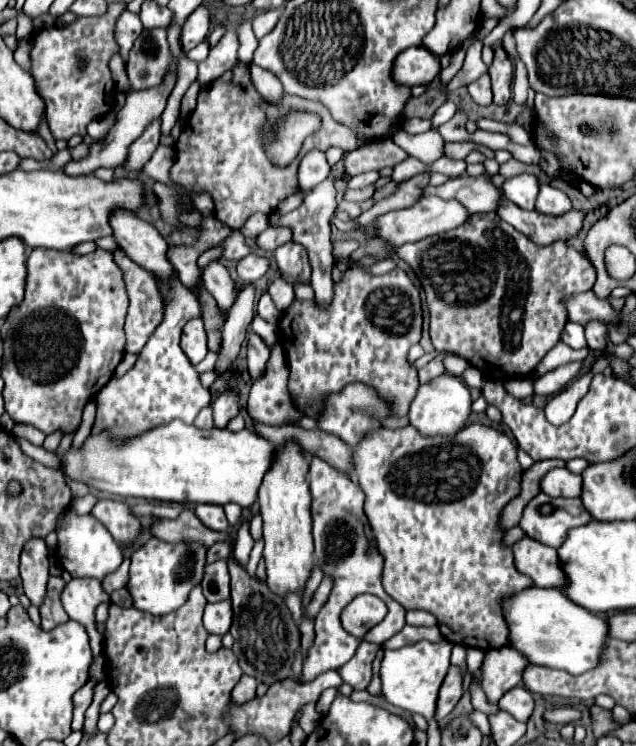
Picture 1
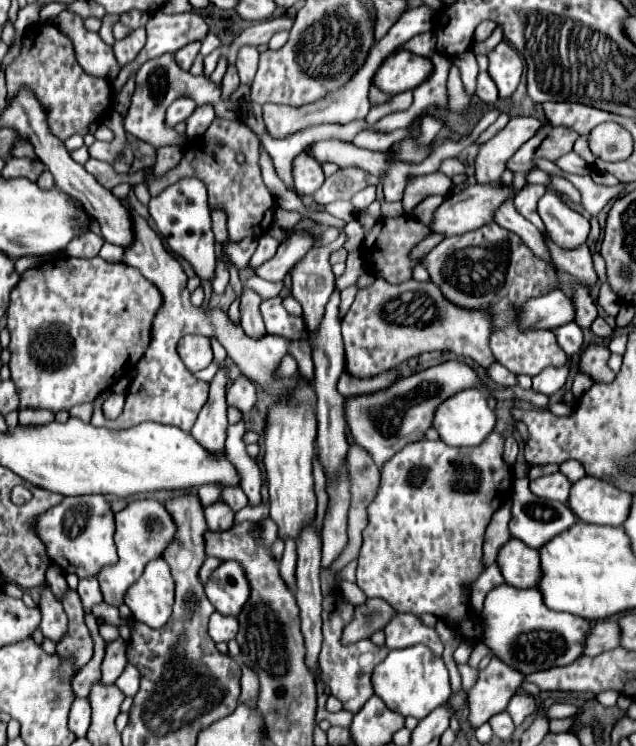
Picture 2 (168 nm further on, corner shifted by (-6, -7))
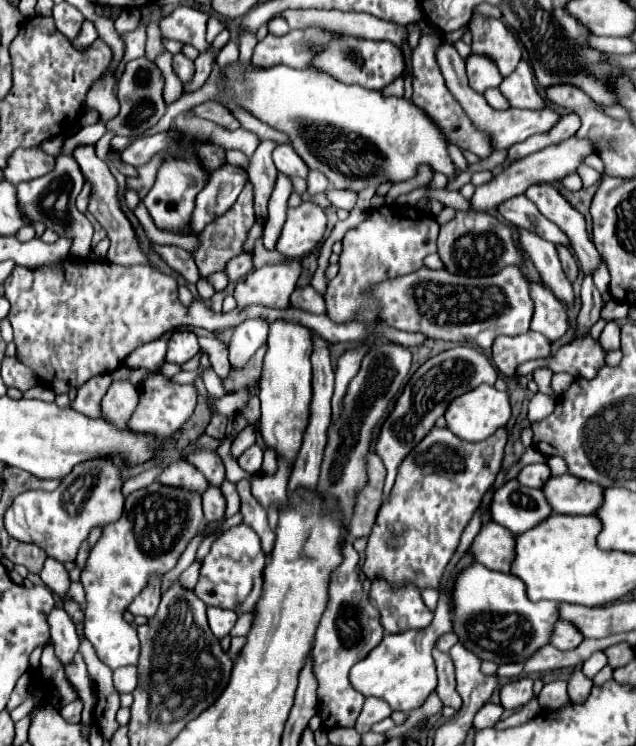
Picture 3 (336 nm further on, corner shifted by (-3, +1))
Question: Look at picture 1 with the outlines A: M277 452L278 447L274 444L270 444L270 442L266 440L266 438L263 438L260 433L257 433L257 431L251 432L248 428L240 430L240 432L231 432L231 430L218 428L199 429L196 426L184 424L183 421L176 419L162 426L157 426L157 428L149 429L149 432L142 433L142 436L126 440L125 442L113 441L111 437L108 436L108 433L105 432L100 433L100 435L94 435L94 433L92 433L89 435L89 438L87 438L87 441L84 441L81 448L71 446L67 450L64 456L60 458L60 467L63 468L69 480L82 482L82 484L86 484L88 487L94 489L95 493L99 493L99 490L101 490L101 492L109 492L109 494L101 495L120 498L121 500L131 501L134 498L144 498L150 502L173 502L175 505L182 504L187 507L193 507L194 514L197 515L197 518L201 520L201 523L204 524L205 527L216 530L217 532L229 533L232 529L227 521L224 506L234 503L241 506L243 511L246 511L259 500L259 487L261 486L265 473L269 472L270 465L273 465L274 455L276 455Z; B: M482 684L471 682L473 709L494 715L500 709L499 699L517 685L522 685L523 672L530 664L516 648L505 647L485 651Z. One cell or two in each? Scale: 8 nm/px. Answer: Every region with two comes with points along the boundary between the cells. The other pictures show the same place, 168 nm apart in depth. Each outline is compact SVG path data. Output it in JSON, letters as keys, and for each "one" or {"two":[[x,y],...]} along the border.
{"A":{"two":[[192,506],[198,503],[215,503],[223,507]]},"B":{"two":[[480,684],[486,698],[497,704]]}}

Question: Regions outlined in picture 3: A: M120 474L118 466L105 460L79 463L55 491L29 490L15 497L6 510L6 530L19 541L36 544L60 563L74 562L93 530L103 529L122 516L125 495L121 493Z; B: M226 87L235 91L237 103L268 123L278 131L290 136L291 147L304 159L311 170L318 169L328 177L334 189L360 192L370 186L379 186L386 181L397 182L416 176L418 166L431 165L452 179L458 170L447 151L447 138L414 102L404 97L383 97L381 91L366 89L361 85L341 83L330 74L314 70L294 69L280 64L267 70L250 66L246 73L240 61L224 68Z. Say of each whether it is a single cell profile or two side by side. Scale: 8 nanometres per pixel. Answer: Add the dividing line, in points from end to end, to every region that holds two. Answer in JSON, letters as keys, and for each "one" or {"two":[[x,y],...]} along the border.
{"A":"one","B":"one"}

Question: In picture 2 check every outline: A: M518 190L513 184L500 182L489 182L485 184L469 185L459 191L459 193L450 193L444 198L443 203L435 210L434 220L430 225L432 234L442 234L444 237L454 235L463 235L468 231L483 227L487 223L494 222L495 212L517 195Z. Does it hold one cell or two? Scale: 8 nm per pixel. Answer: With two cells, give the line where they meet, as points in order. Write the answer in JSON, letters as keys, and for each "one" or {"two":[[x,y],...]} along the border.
{"A":"one"}

